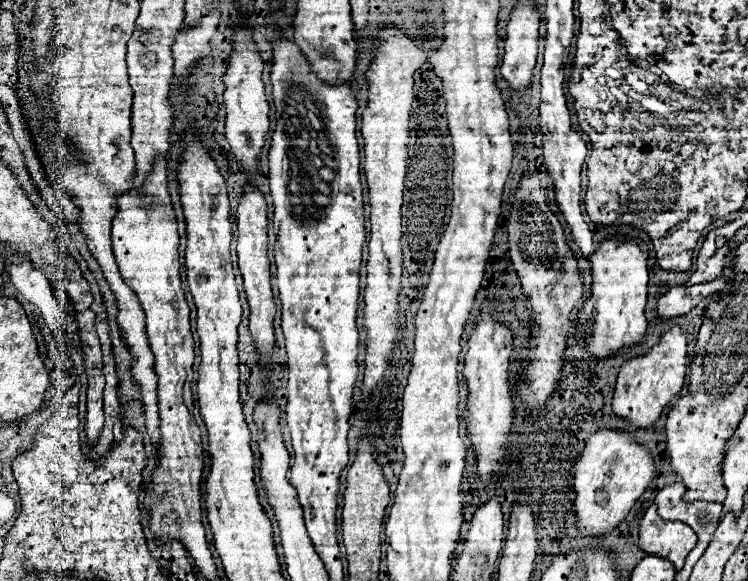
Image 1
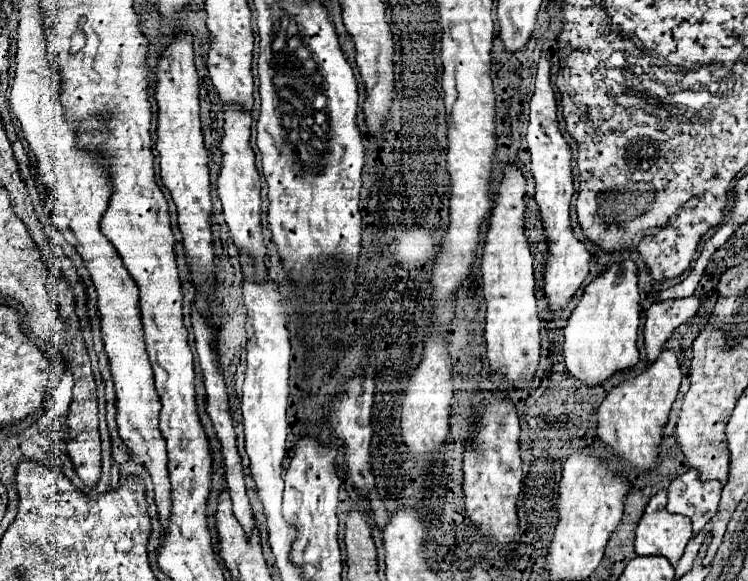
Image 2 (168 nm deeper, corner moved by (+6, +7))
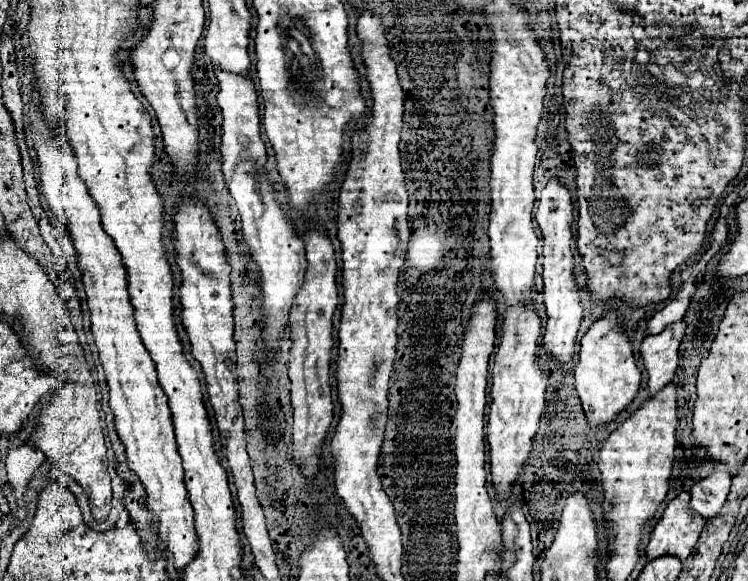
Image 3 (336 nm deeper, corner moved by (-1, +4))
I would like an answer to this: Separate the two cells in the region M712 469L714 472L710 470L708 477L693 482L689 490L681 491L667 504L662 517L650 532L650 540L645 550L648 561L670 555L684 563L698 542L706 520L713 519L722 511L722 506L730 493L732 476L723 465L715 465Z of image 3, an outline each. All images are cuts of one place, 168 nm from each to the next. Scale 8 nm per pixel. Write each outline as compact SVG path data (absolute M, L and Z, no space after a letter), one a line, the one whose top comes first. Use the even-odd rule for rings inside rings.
M723 465L713 466L708 477L693 482L688 490L690 493L689 506L695 515L705 520L713 519L722 511L731 488L730 473Z
M681 491L669 504L667 504L662 517L656 522L650 532L650 540L646 546L646 558L652 561L660 556L670 555L676 557L682 563L687 560L689 554L693 551L702 529L706 525L706 520L702 516L695 515L691 511L689 491Z

